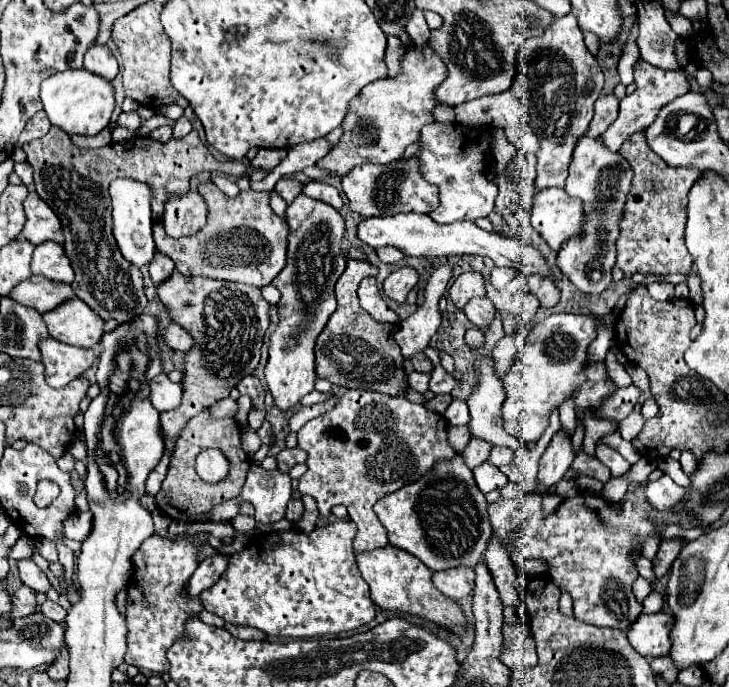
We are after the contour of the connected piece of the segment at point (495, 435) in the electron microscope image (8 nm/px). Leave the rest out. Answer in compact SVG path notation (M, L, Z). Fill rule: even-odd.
M480 356L476 362L474 362L474 368L478 372L478 382L468 398L468 408L470 408L470 432L472 432L472 438L482 438L486 442L490 442L492 445L505 446L515 451L516 448L520 448L520 442L518 438L506 434L504 426L502 426L502 402L506 398L504 394L504 386L502 386L502 380L498 378L496 374L496 368L494 368L494 358L492 356Z

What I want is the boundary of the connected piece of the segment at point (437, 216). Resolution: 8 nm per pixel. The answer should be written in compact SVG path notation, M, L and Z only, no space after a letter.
M434 122L422 128L420 142L424 150L420 150L416 158L422 160L422 174L428 182L440 188L440 206L430 216L440 224L488 216L494 208L494 198L498 196L496 184L486 178L492 136L488 136L484 128Z

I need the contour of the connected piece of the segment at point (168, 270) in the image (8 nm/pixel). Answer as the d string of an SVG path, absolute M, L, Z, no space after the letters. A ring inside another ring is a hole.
M156 254L154 260L150 262L150 278L156 286L160 286L166 278L170 278L172 272L174 272L174 262L170 262L170 258L164 254Z

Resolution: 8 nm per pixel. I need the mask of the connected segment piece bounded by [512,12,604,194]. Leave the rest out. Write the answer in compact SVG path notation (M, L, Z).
M574 12L554 18L546 32L538 38L528 38L520 50L518 50L518 74L514 78L512 90L514 94L524 102L524 106L530 110L530 126L534 128L534 134L540 140L540 150L536 152L538 164L536 164L536 180L534 180L534 194L544 188L564 188L564 180L568 176L568 166L572 162L572 152L578 142L578 138L588 130L588 124L594 114L594 102L600 96L600 90L604 86L604 74L596 62L596 58L588 52L584 44L582 30L576 24Z

